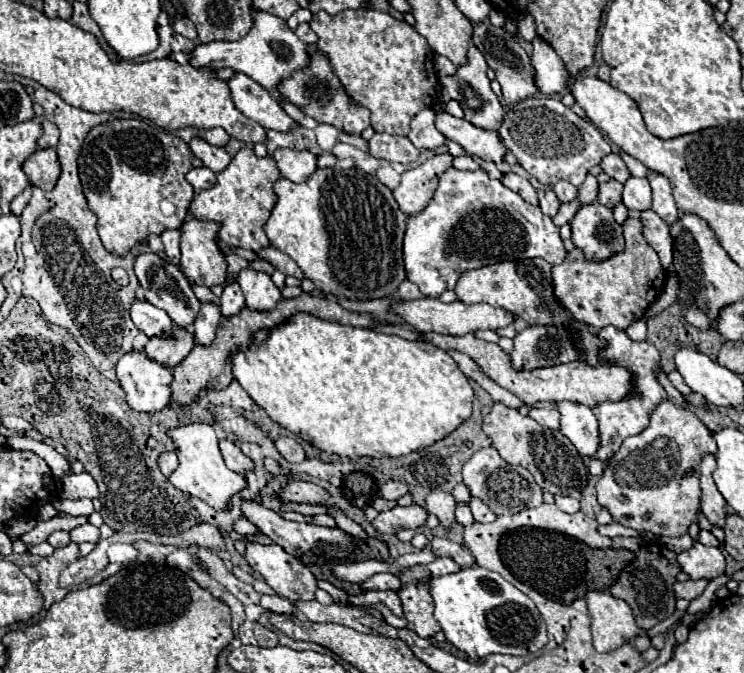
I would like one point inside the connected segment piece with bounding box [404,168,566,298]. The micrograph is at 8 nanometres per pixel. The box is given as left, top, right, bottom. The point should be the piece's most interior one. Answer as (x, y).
(457, 232)

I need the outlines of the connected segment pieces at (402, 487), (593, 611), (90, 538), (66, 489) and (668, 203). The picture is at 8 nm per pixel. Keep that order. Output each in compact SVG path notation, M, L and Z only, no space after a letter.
M388 480L388 482L380 484L380 488L378 488L378 496L386 498L386 500L398 500L406 492L408 492L408 486L402 482L396 482L396 480Z
M588 592L586 602L592 618L594 648L598 652L612 652L640 634L634 614L624 600L608 592Z
M82 524L82 526L76 526L74 530L70 530L70 540L80 544L80 542L98 542L100 540L100 530L92 524Z
M88 472L64 476L60 478L56 488L58 488L58 496L68 498L68 500L78 500L78 498L94 500L98 496L98 486Z
M648 172L648 180L650 180L652 192L654 192L652 210L666 224L674 224L680 218L680 214L678 214L678 208L674 204L674 198L672 198L672 186L670 186L670 182L664 176L656 174L656 172Z

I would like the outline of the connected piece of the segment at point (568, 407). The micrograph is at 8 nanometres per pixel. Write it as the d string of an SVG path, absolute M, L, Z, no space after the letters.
M560 402L558 412L560 412L560 432L576 446L590 474L600 476L604 472L604 462L594 458L594 452L600 448L598 420L594 412L588 406L576 402Z

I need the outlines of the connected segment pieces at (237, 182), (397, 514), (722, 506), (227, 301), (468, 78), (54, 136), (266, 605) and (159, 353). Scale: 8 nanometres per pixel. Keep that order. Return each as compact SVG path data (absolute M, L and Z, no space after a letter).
M242 148L228 168L218 174L216 186L202 190L198 196L194 196L190 204L190 214L196 220L204 222L218 222L218 240L222 238L224 244L228 246L240 246L252 252L260 252L270 246L270 240L266 238L262 226L266 224L274 204L276 204L276 194L272 190L272 184L280 178L280 172L276 168L274 158L258 158L250 148Z
M416 504L412 506L396 506L388 512L380 512L376 516L376 520L372 522L374 530L380 534L396 534L402 528L412 528L416 530L418 526L422 526L428 518L428 512Z
M706 454L702 464L700 464L700 472L702 472L702 476L700 476L700 484L702 484L702 512L710 520L712 526L724 528L724 522L726 522L726 500L718 492L714 480L712 480L714 468L716 468L714 456Z
M238 282L226 284L224 292L220 296L222 316L234 316L236 312L240 312L240 308L244 308L244 296L242 296L242 290L240 290Z
M470 46L468 62L464 66L460 66L454 76L446 76L440 80L440 90L442 90L440 100L444 100L444 102L456 100L464 110L464 120L468 120L470 124L484 128L484 130L498 130L502 124L502 118L504 118L504 108L498 100L498 96L490 88L486 70L488 70L488 66L486 66L482 52L476 46Z
M42 120L42 136L38 138L38 148L54 148L58 144L58 128L50 120Z
M276 594L263 595L261 597L261 606L264 610L288 614L288 616L294 614L294 610L296 610L296 606L294 606L290 600L286 600L286 598L282 598L282 596L276 596Z
M176 326L172 338L150 338L148 344L144 346L144 354L150 360L164 364L166 368L174 368L188 356L192 348L194 348L194 336L184 328Z

